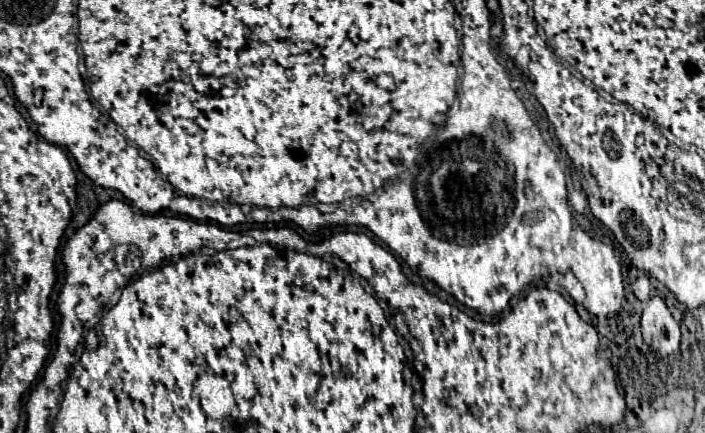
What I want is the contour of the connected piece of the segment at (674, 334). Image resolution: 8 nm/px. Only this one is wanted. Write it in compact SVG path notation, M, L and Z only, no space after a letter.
M659 296L652 297L644 305L642 333L644 341L660 355L670 355L680 349L680 325Z

